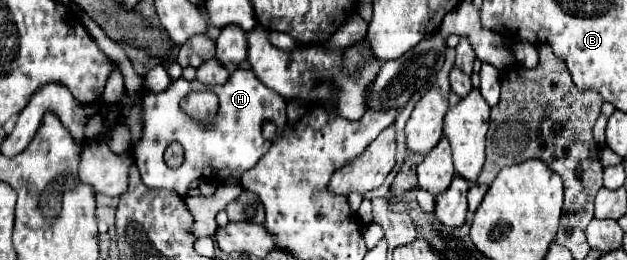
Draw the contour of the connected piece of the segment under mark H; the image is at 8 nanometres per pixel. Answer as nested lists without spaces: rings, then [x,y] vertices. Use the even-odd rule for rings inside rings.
[[[236,68],[226,84],[222,86],[204,86],[198,80],[172,80],[162,92],[146,92],[144,94],[144,142],[136,146],[136,166],[140,168],[142,182],[154,190],[172,190],[178,196],[186,196],[190,190],[190,182],[196,178],[240,178],[242,172],[256,166],[260,156],[264,156],[272,140],[262,136],[262,122],[270,120],[280,130],[286,126],[286,100],[264,86],[252,70]],[[204,90],[218,94],[220,110],[214,126],[202,126],[180,112],[180,100],[190,92]],[[170,142],[180,142],[184,146],[184,164],[178,170],[166,170],[162,162],[162,154]]]

